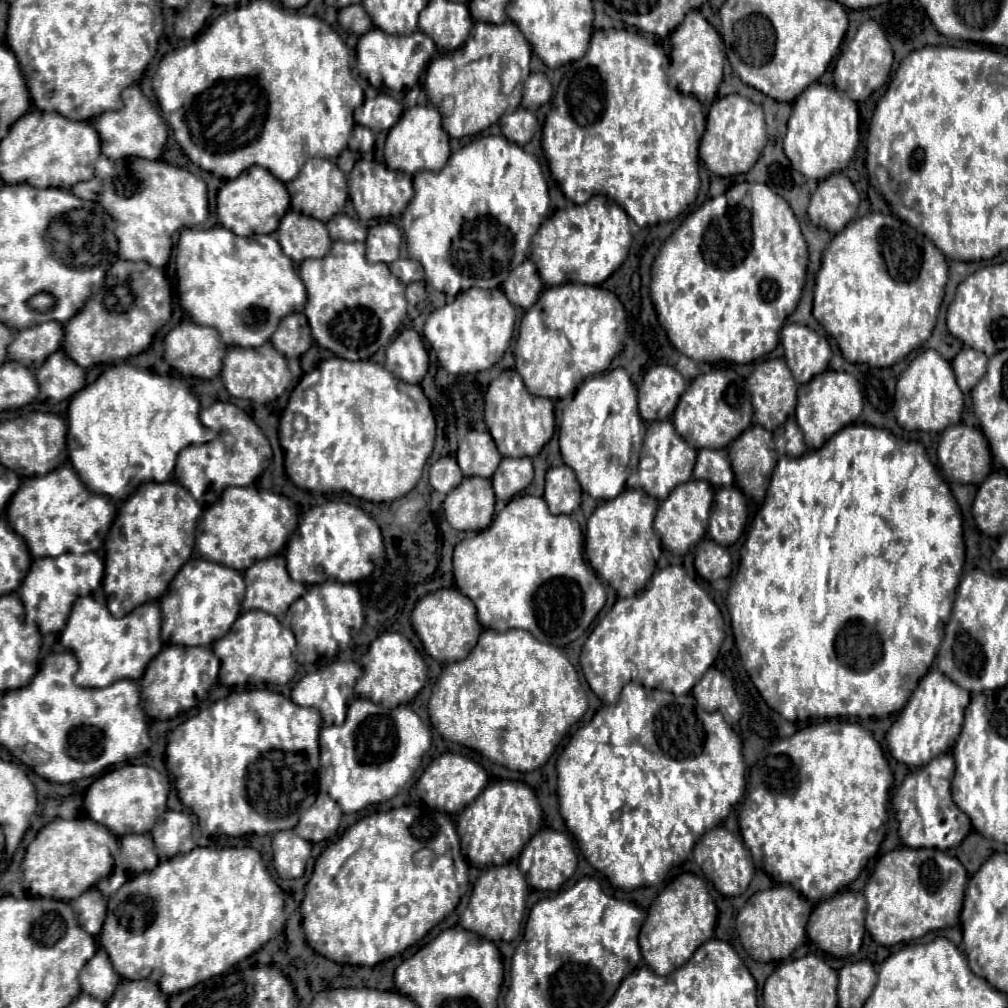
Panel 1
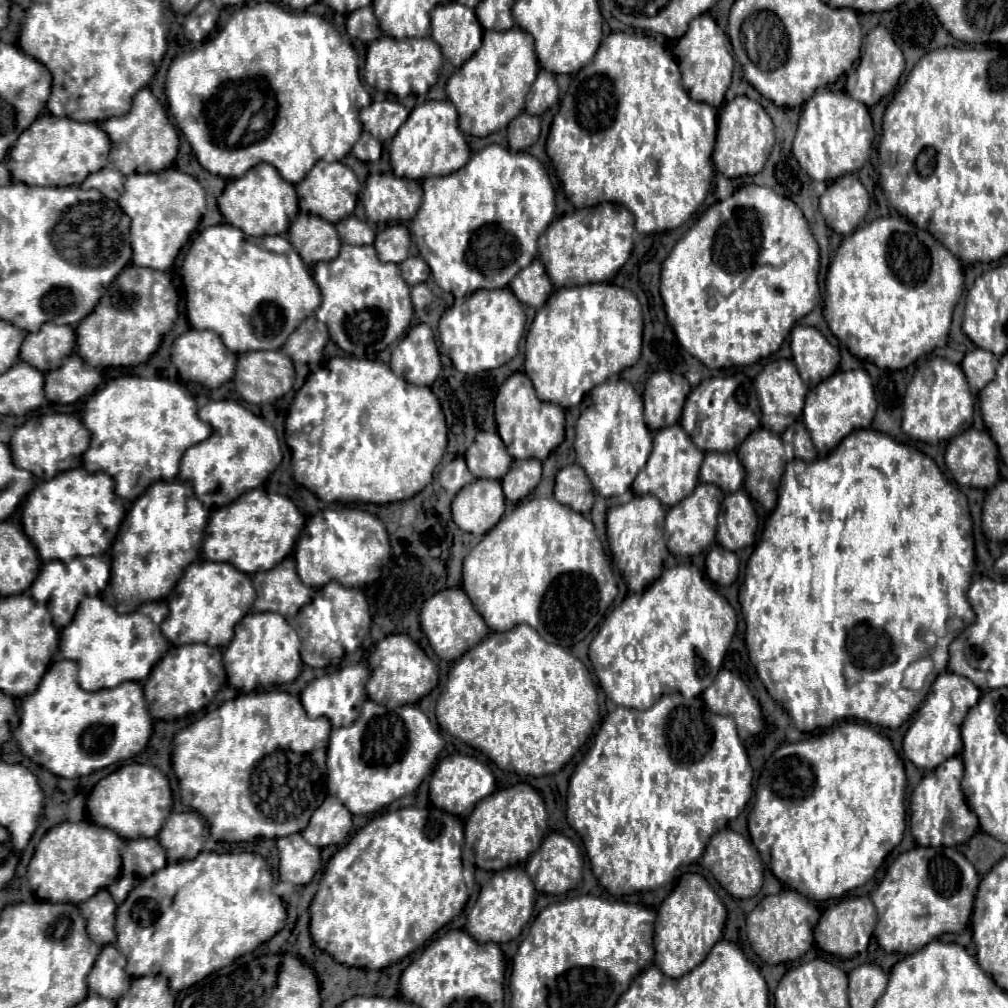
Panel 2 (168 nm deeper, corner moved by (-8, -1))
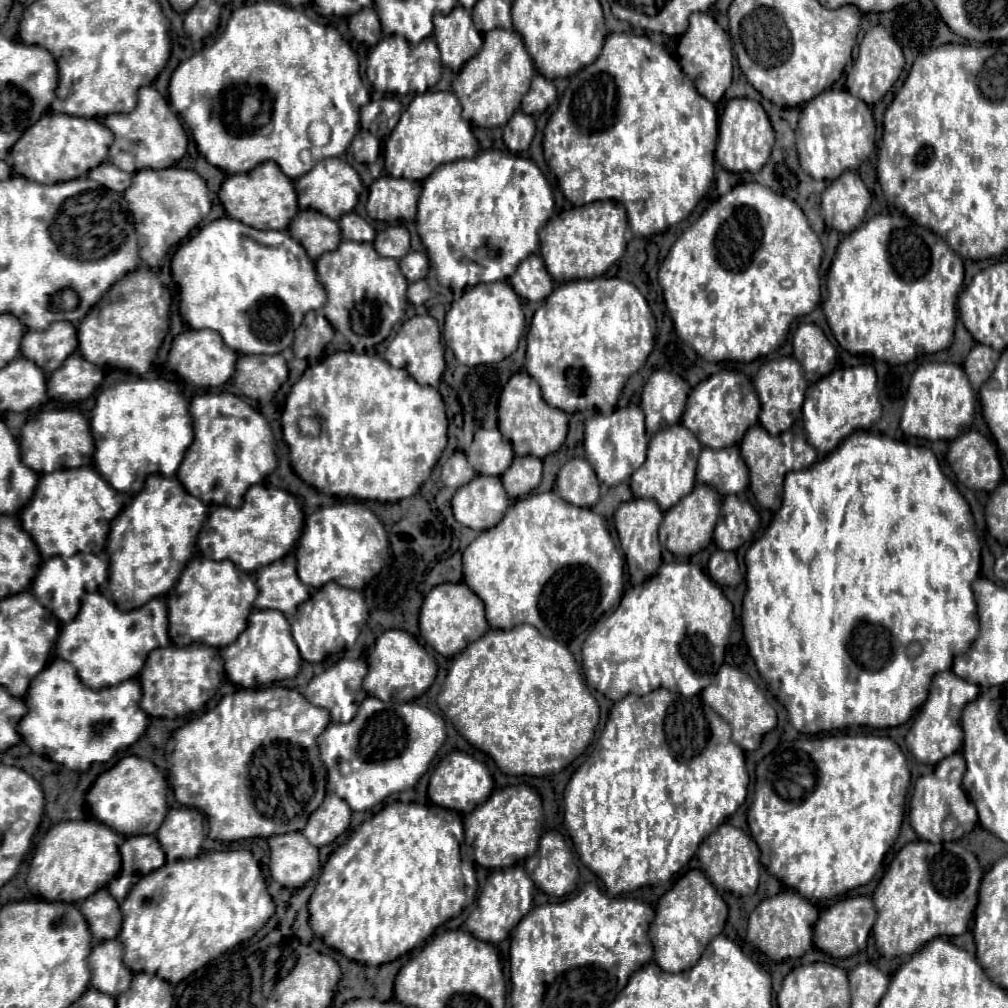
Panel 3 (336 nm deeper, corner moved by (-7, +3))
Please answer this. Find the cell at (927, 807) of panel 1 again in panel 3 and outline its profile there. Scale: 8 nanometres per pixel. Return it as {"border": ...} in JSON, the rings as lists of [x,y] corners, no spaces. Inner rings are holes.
{"border":[[[960,752],[944,758],[936,764],[932,774],[922,776],[912,790],[910,796],[910,824],[920,840],[926,842],[950,842],[968,834],[978,824],[978,814],[974,804],[966,800],[962,790],[962,776],[966,770],[966,762]]]}

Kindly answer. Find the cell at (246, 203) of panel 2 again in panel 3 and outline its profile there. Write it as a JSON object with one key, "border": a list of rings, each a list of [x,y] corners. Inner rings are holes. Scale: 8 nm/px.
{"border":[[[262,162],[248,174],[232,174],[222,184],[220,202],[230,218],[244,222],[256,230],[286,230],[288,222],[298,212],[296,190],[292,180],[276,166],[276,162]]]}

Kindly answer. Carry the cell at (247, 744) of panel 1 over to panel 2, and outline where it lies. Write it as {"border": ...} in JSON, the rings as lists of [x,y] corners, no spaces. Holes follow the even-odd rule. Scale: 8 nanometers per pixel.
{"border":[[[249,692],[249,694],[239,694],[233,700],[227,700],[221,704],[217,710],[207,712],[201,720],[193,722],[191,726],[183,728],[175,738],[173,738],[173,770],[179,780],[179,794],[181,802],[193,810],[197,810],[211,826],[211,838],[219,842],[249,842],[255,838],[281,838],[289,836],[295,832],[301,832],[313,814],[313,810],[325,800],[327,796],[327,766],[325,766],[325,754],[327,754],[327,742],[329,742],[329,732],[331,732],[331,722],[321,716],[321,718],[309,718],[301,706],[301,700],[297,696],[291,696],[287,692]]]}

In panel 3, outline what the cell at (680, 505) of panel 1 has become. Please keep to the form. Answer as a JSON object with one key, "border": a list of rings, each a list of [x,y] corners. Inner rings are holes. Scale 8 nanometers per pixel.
{"border":[[[696,484],[688,496],[684,496],[676,506],[672,506],[664,514],[663,522],[659,528],[661,544],[672,554],[681,557],[692,556],[692,554],[704,550],[712,540],[716,518],[720,512],[720,502],[722,502],[722,496],[716,490],[712,490],[712,486]]]}

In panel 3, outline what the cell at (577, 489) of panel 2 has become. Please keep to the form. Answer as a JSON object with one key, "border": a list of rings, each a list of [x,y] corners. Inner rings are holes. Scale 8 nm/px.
{"border":[[[584,458],[568,460],[558,476],[554,492],[574,506],[594,506],[600,496],[600,484],[592,466]]]}

